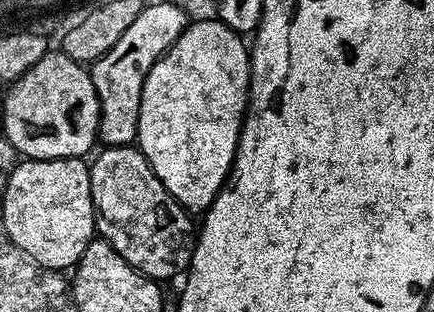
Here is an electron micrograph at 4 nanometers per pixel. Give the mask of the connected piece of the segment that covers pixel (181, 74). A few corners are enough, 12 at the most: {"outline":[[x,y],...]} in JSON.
{"outline":[[193,21],[143,83],[136,148],[190,214],[249,107],[246,38]]}

